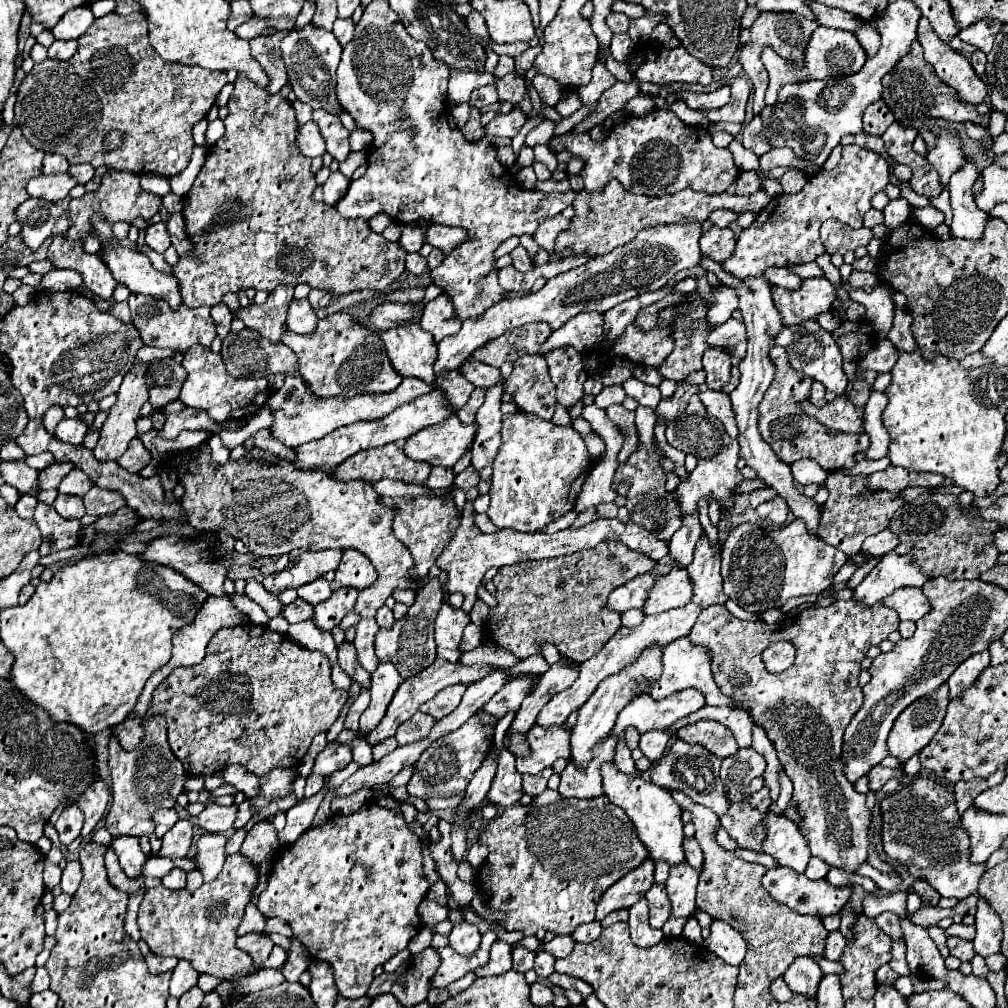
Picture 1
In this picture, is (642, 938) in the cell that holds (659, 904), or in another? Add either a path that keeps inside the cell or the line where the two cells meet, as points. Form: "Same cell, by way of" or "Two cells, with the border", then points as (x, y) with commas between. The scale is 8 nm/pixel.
Two cells, with the border (645, 898), (648, 900), (649, 905), (650, 925), (654, 929), (662, 930)

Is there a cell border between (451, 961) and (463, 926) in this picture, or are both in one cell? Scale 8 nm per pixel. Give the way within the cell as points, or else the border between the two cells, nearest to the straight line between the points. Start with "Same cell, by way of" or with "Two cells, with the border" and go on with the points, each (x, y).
Two cells, with the border (449, 944), (450, 947), (454, 949), (454, 951), (457, 951), (462, 955), (471, 955), (474, 951), (477, 951), (478, 947), (480, 947), (481, 935)

